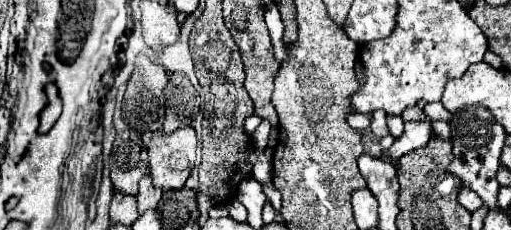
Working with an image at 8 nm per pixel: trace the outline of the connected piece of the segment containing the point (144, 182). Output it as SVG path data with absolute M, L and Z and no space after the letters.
M144 176L144 178L140 180L140 184L138 184L138 186L140 186L140 192L138 192L138 196L136 196L136 200L138 200L138 212L140 212L140 214L144 214L146 210L156 208L156 204L160 202L162 190L152 186L150 176Z

